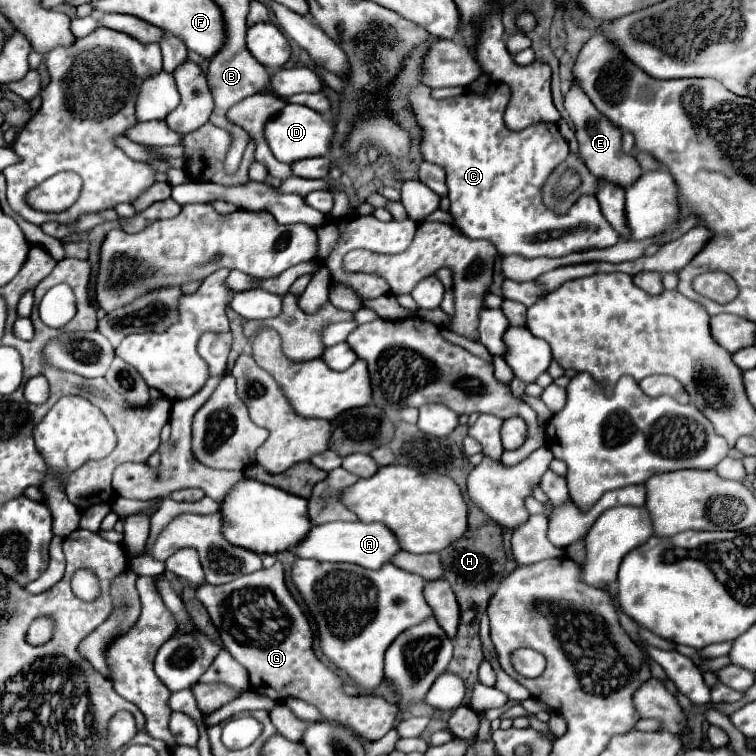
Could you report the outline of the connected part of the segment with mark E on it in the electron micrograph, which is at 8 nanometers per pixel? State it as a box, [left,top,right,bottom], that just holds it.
[564,85,642,187]

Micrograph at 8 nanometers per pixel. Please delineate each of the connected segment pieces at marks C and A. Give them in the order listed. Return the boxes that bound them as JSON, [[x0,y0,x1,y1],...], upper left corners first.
[[410,83,618,257],[294,521,400,569]]

